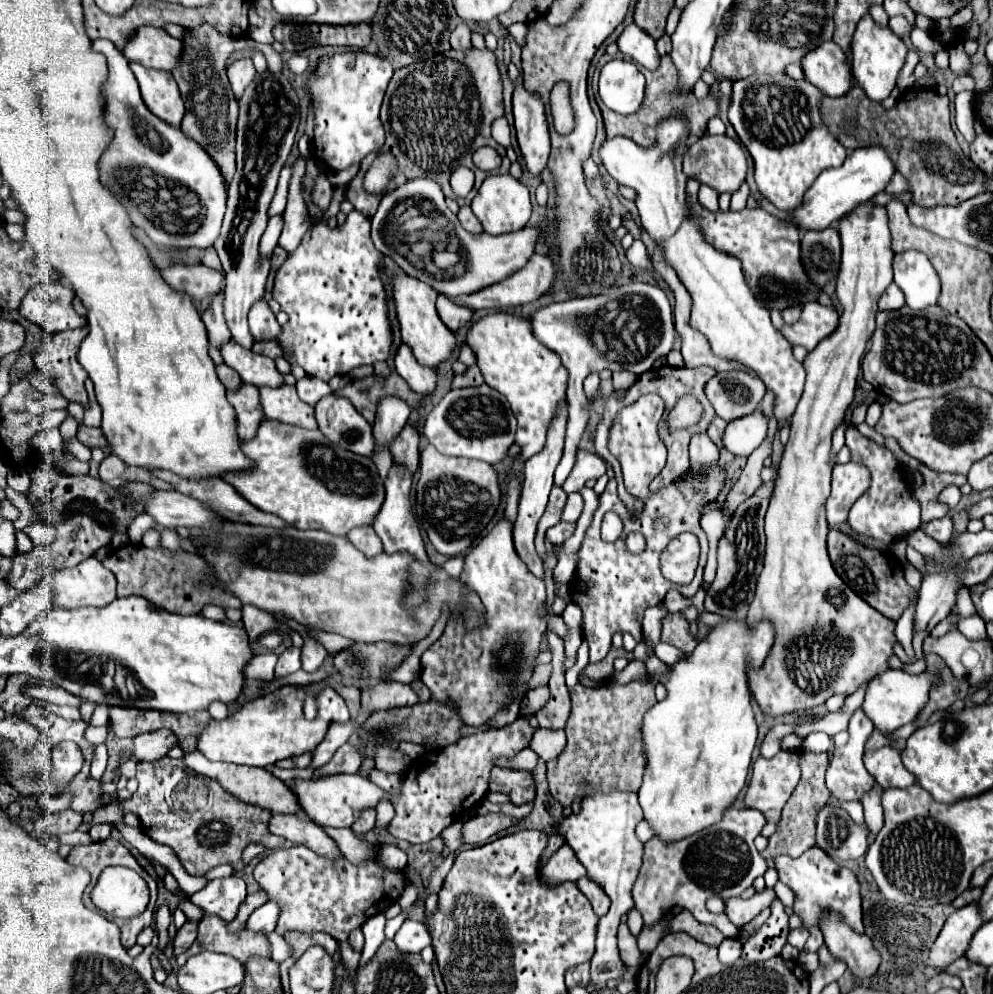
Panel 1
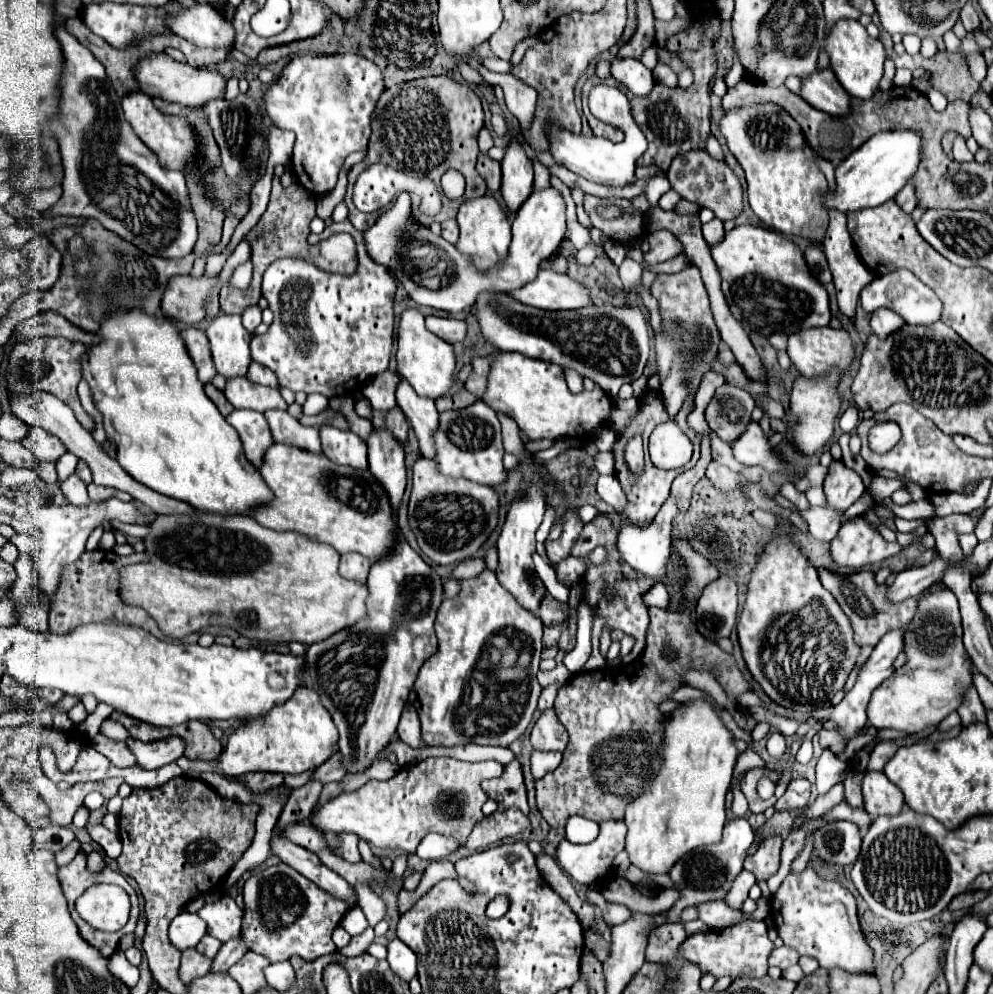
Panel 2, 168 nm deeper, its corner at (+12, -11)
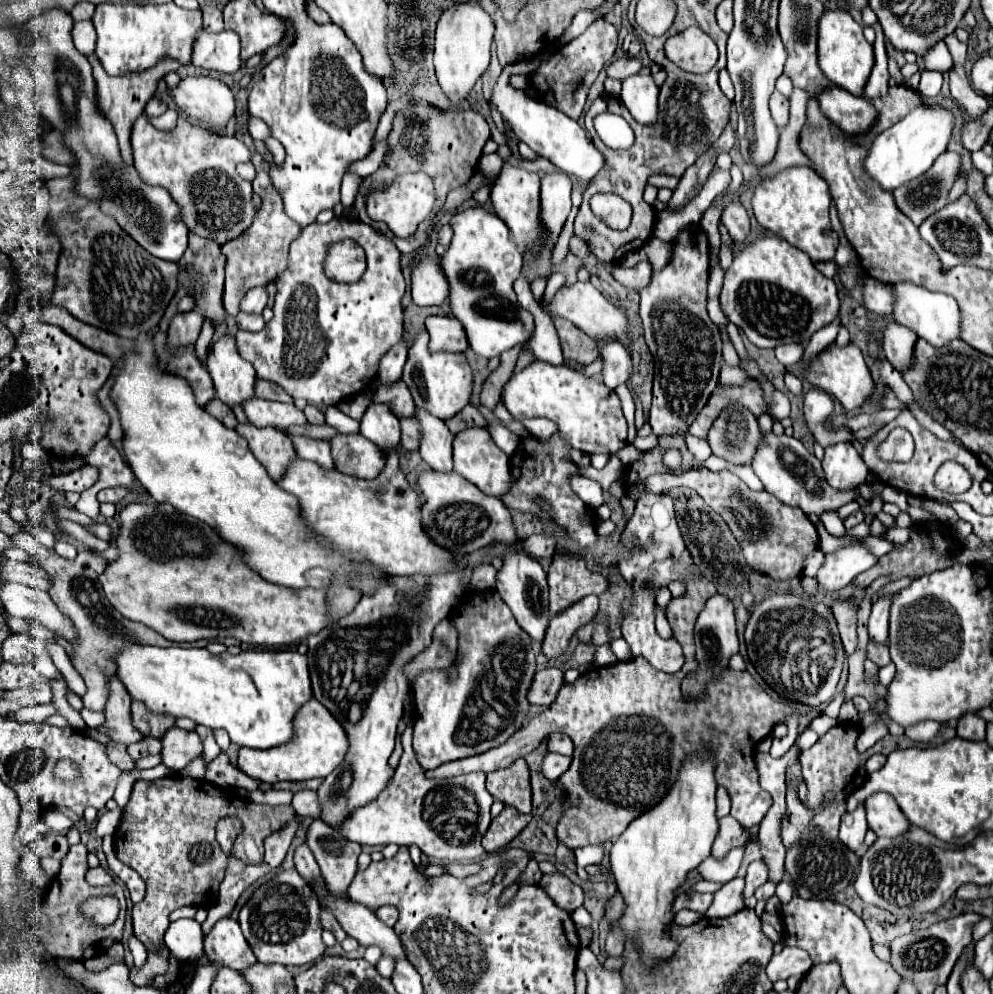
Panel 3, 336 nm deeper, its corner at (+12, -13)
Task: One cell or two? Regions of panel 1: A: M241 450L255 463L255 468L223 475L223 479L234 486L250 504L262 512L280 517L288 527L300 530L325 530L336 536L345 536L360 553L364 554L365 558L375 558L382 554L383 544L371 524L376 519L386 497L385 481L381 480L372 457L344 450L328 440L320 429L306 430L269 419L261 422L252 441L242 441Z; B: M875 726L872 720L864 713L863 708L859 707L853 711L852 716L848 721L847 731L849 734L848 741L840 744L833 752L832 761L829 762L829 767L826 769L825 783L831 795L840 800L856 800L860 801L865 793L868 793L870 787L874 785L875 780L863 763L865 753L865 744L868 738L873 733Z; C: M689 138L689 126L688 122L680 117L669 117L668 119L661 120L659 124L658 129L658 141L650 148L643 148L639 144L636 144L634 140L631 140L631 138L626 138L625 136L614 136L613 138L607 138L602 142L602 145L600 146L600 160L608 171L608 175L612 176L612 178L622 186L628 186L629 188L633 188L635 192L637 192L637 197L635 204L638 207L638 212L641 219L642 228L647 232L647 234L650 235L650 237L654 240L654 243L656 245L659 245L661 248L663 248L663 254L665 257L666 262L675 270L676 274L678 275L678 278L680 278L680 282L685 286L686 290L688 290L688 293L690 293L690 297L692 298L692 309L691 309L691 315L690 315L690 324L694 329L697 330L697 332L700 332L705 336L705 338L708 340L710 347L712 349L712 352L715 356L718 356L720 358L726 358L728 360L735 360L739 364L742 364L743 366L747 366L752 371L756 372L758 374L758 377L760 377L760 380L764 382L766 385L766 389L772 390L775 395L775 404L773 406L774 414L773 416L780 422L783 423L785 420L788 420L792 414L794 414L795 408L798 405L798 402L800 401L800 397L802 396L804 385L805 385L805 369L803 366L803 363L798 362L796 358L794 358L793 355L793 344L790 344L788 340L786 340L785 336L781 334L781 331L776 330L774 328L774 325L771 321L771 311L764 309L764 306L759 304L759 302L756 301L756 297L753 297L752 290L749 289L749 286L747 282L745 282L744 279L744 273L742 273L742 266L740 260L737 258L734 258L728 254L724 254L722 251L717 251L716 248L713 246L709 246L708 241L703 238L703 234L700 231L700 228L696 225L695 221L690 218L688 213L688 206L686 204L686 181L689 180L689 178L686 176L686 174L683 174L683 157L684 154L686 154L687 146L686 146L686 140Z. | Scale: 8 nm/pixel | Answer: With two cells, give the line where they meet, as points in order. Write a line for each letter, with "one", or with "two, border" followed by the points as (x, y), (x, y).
A: two, border (371, 525), (361, 525), (353, 528), (347, 536)
B: one
C: one

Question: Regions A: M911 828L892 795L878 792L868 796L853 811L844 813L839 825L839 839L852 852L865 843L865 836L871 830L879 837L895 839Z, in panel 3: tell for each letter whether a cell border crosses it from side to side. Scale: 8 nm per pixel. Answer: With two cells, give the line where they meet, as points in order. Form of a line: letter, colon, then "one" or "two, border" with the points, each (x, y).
A: two, border (864, 802), (866, 822), (869, 829)

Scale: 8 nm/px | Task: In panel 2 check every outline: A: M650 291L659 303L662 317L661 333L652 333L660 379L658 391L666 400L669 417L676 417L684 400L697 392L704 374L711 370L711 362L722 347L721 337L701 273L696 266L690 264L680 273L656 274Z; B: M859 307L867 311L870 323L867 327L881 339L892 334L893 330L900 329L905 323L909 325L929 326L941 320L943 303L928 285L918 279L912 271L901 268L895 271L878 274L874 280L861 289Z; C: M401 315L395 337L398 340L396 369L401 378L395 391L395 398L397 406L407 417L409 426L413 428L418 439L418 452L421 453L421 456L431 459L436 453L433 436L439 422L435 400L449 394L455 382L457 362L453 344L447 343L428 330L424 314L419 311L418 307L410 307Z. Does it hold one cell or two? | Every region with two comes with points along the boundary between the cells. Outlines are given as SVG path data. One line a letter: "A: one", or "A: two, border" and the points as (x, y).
A: one
B: two, border (869, 316), (876, 308), (887, 307), (905, 322)
C: two, border (401, 378), (420, 395), (428, 396), (434, 400)

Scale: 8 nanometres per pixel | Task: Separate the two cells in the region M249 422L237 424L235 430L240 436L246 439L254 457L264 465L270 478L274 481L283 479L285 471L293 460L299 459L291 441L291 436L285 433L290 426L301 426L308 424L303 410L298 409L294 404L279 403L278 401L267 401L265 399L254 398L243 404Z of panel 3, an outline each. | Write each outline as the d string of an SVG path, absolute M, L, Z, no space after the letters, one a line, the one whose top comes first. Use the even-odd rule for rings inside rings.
M254 396L243 404L243 409L249 423L258 428L275 427L285 432L290 426L308 424L303 410L298 409L294 404L267 401Z
M252 423L237 424L237 433L246 439L254 457L264 465L270 478L274 481L283 479L285 471L293 460L299 459L288 436L275 427L258 428Z

